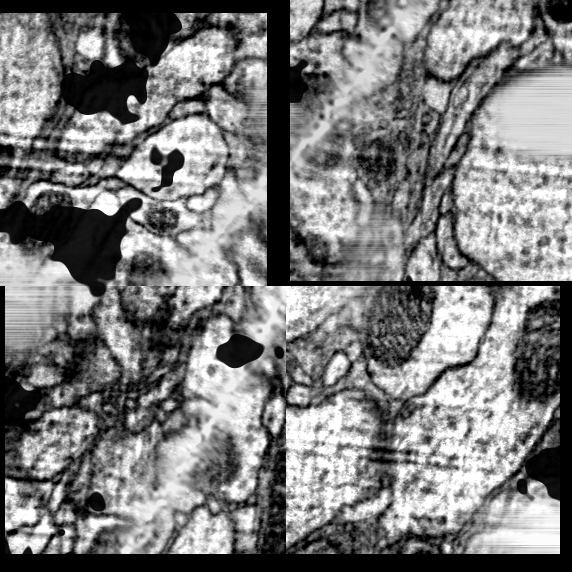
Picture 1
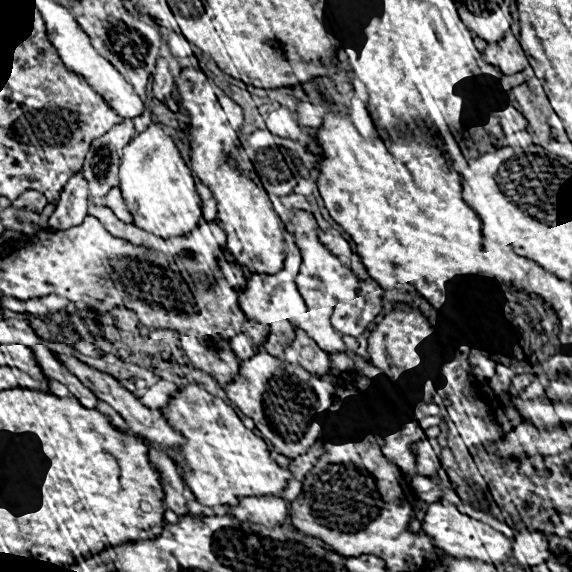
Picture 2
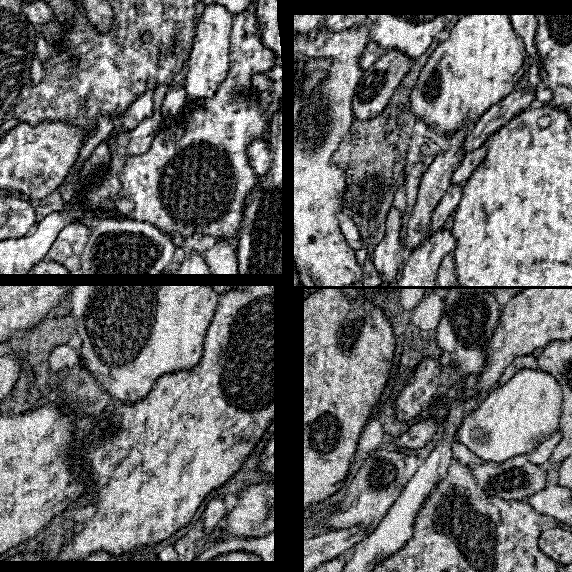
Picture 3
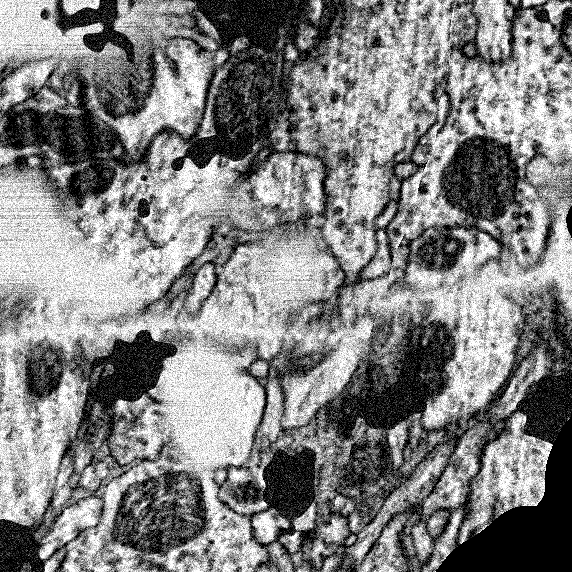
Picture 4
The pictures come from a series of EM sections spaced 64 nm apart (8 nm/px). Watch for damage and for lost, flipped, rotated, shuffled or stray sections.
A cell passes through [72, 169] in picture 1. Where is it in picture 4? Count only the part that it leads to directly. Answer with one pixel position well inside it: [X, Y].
[140, 427]

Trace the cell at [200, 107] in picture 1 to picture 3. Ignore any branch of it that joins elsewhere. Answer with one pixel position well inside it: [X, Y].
[523, 362]

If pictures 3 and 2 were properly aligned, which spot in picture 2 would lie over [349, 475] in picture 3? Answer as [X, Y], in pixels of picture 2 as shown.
[139, 16]

